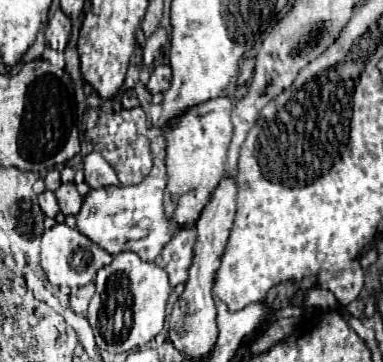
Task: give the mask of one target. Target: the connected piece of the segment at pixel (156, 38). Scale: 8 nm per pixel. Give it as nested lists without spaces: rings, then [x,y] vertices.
[[[158,27],[148,39],[146,39],[146,45],[144,45],[144,67],[152,67],[154,65],[154,57],[156,53],[162,49],[162,45],[166,43],[166,31],[162,27]]]

